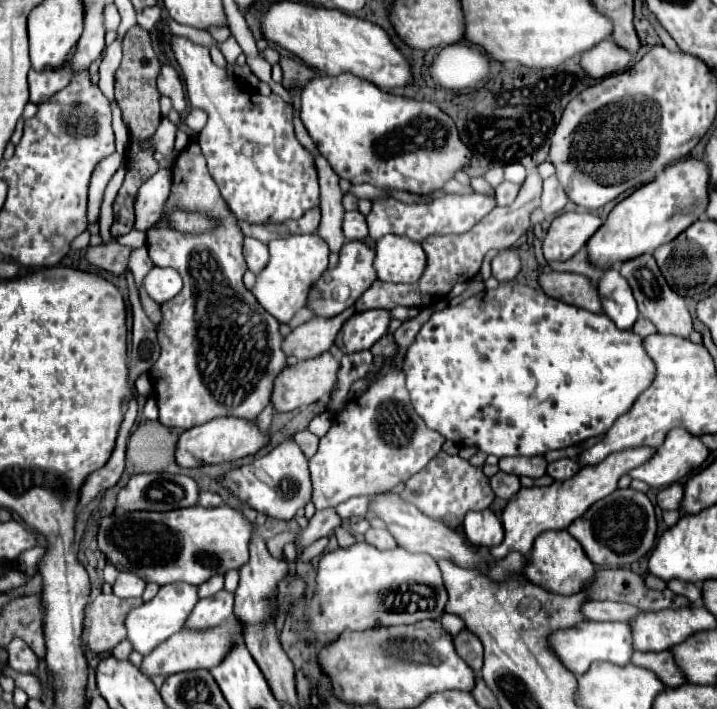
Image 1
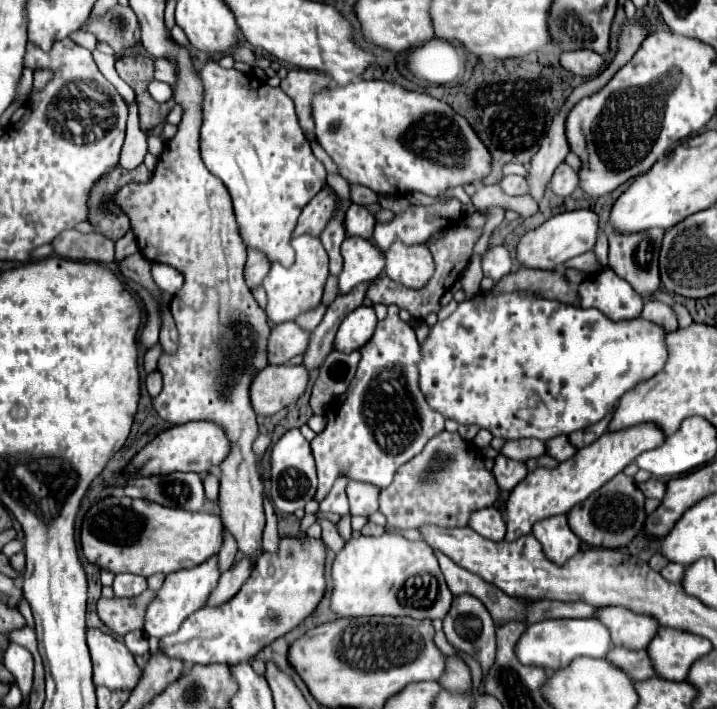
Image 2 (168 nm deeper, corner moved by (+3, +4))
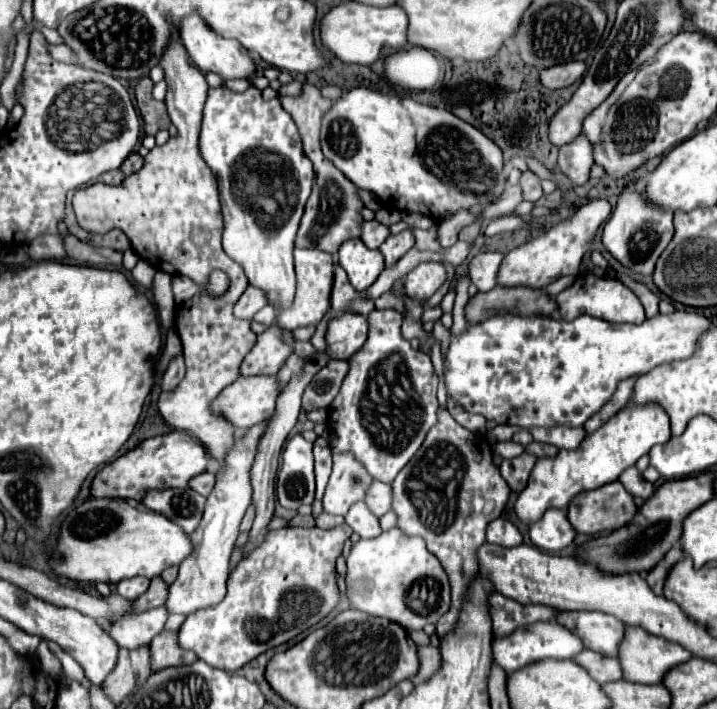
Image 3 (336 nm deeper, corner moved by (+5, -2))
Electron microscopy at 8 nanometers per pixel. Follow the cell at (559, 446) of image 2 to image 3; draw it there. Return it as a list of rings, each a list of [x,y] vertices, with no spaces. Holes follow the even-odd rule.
[[[554,426],[550,428],[550,444],[564,448],[564,450],[574,450],[580,446],[580,442],[586,438],[584,426]]]

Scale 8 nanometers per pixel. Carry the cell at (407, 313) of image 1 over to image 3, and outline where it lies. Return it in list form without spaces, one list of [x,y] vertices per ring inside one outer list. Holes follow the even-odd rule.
[[[276,324],[258,334],[254,348],[240,364],[240,376],[274,376],[278,372],[286,360],[286,354],[290,354],[290,346],[282,342],[280,334],[282,330]]]

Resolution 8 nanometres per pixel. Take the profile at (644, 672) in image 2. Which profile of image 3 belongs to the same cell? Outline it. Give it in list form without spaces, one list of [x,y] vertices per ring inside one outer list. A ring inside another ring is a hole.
[[[582,650],[578,656],[574,656],[574,662],[580,664],[582,668],[586,668],[586,672],[600,684],[612,682],[612,680],[622,680],[620,664],[616,658],[606,658],[606,656],[600,656],[598,652]]]

